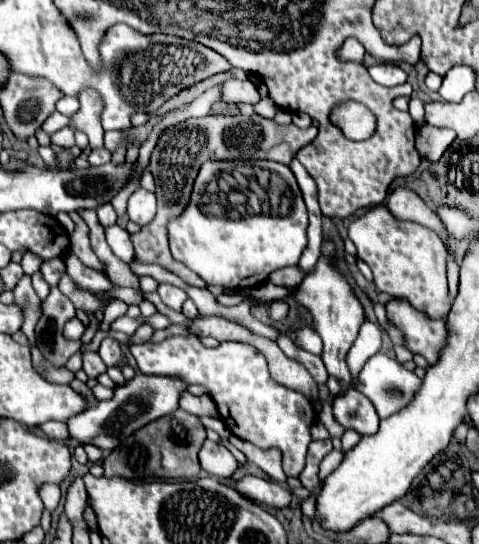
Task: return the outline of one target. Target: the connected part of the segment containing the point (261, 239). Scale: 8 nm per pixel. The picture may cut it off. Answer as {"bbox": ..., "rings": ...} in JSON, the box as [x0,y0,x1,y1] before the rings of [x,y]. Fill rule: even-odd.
{"bbox":[169,162,307,288],"rings":[[[205,162],[203,170],[199,170],[199,176],[195,180],[191,204],[187,210],[173,222],[169,222],[169,246],[175,260],[181,260],[185,266],[195,270],[201,278],[207,280],[207,284],[217,286],[233,286],[233,288],[245,288],[245,286],[259,286],[263,284],[273,270],[295,266],[307,248],[307,208],[301,196],[301,190],[297,184],[293,172],[285,164],[277,162],[259,162],[267,170],[275,170],[279,176],[285,176],[288,187],[294,194],[291,214],[287,216],[267,216],[267,214],[255,214],[247,218],[217,218],[211,214],[201,212],[201,198],[205,194],[207,184],[221,174],[221,166],[231,166],[231,162]]]}

